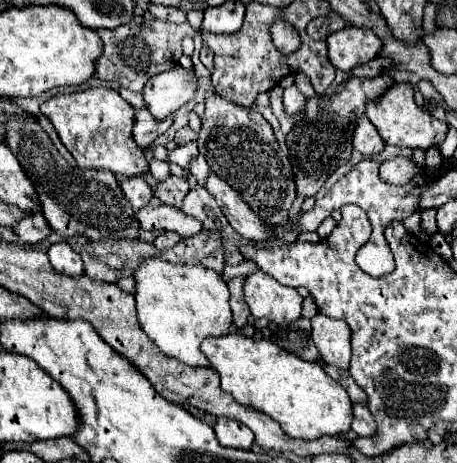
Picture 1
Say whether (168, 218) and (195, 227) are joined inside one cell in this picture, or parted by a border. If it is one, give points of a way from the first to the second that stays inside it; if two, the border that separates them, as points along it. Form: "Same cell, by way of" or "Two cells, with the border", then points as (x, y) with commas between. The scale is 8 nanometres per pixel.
Same cell, by way of (182, 224)

